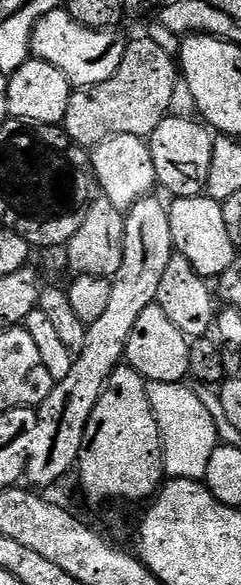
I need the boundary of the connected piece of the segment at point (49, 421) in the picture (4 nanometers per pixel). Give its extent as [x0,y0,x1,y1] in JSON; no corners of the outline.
[29,194,175,478]

